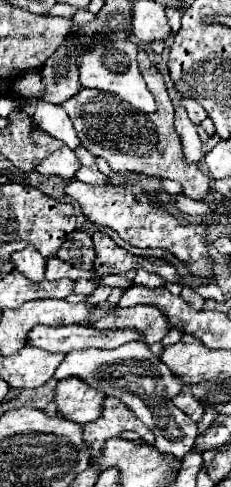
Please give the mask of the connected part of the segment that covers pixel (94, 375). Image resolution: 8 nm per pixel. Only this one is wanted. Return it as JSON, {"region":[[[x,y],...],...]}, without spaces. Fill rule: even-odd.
{"region":[[[127,342],[113,350],[99,350],[99,348],[85,348],[67,352],[63,362],[55,370],[55,380],[63,380],[75,376],[89,384],[91,388],[103,392],[105,396],[119,398],[153,434],[155,434],[155,448],[163,454],[171,454],[175,458],[183,458],[191,448],[195,438],[199,436],[197,422],[193,422],[185,412],[179,412],[171,404],[171,396],[181,392],[179,380],[171,378],[171,372],[163,362],[147,348],[143,342]]]}

